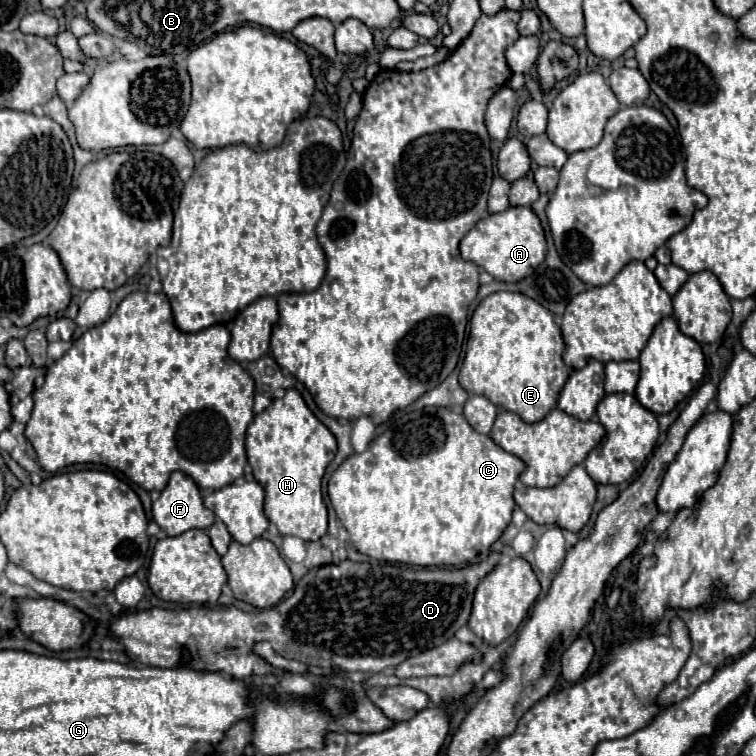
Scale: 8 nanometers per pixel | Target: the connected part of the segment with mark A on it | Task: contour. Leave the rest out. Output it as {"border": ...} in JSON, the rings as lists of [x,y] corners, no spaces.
{"border":[[[530,206],[508,208],[506,212],[490,214],[460,240],[460,256],[478,264],[500,282],[518,282],[530,276],[544,262],[546,238],[542,224]]]}

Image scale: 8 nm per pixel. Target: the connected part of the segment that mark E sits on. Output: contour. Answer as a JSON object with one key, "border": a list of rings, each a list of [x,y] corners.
{"border":[[[494,292],[472,314],[460,386],[468,394],[486,396],[494,406],[518,414],[524,422],[538,422],[556,408],[558,394],[570,376],[562,352],[562,332],[550,310],[520,292]]]}

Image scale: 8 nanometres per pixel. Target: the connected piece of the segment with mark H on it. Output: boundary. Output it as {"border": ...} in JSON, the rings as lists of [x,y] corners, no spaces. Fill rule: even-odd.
{"border":[[[286,390],[286,396],[280,400],[272,400],[272,404],[262,412],[256,414],[252,424],[246,432],[246,454],[248,464],[252,466],[256,482],[264,488],[264,514],[266,518],[276,524],[278,532],[282,536],[298,536],[304,542],[316,542],[326,534],[328,528],[328,512],[322,500],[320,480],[324,476],[324,470],[328,462],[336,454],[336,438],[334,434],[308,410],[302,396],[296,390]]]}

